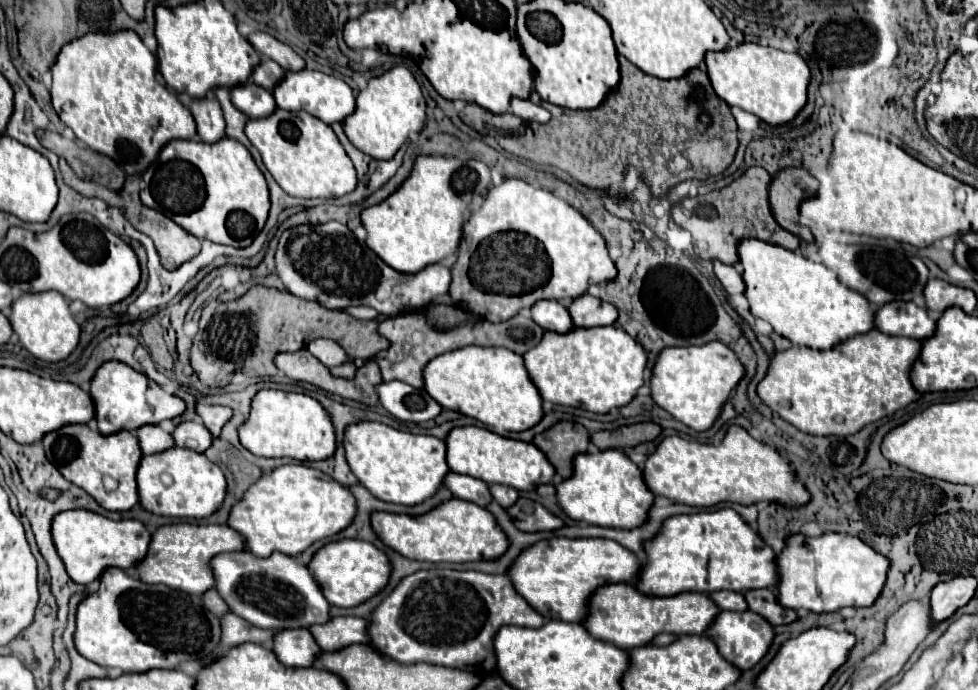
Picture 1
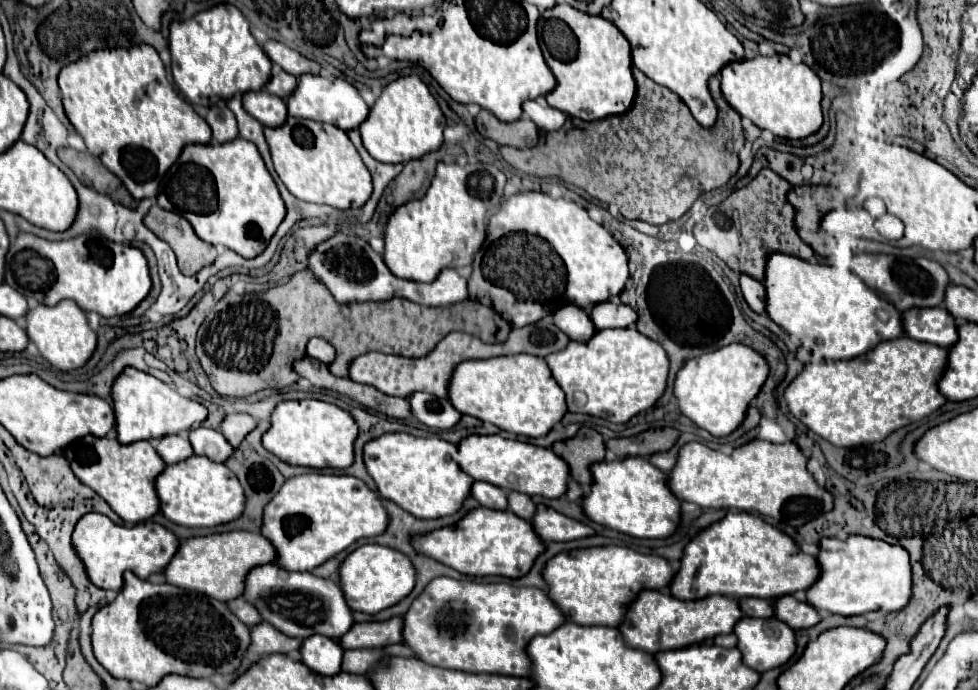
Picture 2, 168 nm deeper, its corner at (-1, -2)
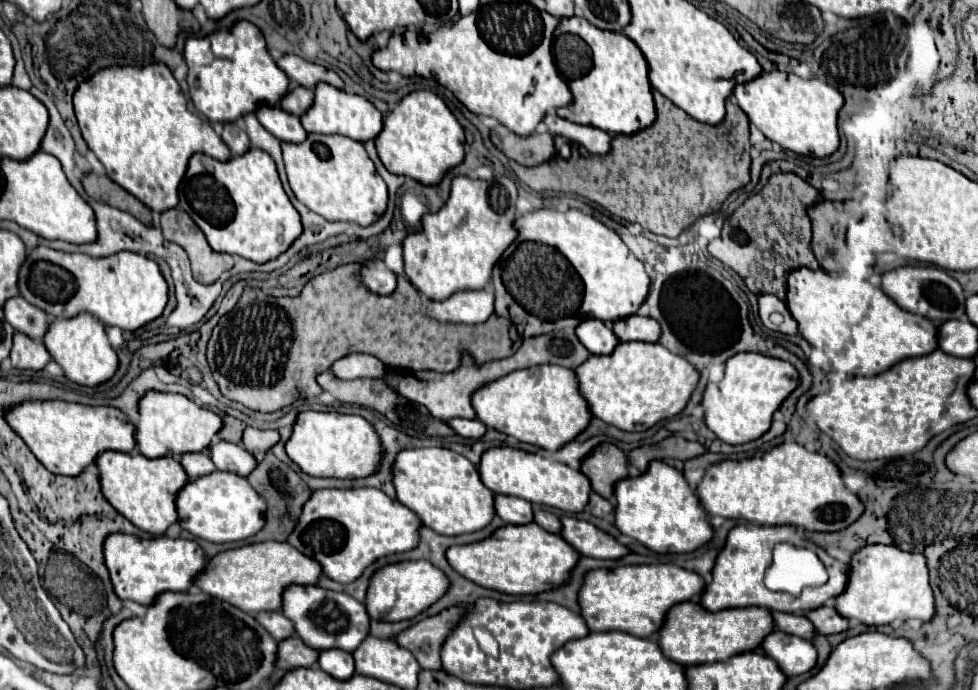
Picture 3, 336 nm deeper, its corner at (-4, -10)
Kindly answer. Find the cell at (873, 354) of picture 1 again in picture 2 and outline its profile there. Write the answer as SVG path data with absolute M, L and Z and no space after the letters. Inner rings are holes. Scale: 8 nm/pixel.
M897 337L849 361L805 363L783 397L791 415L821 439L837 447L857 447L883 441L891 431L937 411L947 401L937 391L937 379L945 365L947 349Z

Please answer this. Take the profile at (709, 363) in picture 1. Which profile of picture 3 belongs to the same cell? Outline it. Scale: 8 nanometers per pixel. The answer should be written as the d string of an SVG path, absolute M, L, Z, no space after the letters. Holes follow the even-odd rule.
M738 353L728 359L724 379L720 383L708 383L706 387L702 399L706 425L718 435L718 439L730 445L756 441L770 429L772 415L798 385L800 375L792 363L760 353Z

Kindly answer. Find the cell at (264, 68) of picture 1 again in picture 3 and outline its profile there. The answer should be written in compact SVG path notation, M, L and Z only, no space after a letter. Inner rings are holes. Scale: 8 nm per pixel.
M292 87L288 95L280 101L280 107L296 117L304 115L310 109L310 103L314 103L314 91L306 87Z

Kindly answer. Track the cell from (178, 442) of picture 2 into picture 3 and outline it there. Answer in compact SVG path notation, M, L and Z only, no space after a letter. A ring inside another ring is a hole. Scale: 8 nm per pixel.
M202 451L202 453L186 453L186 455L180 457L180 463L182 463L182 467L186 469L186 473L190 475L192 481L216 471L216 467L214 467L208 451Z

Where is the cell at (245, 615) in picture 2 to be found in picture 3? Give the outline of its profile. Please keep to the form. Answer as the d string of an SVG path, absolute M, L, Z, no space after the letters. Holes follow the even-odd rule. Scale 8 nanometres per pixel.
M262 611L258 615L254 615L258 619L258 623L262 627L266 627L266 631L270 635L274 635L274 639L282 641L282 639L288 639L290 635L294 635L294 625L290 623L290 619L286 619L280 611Z

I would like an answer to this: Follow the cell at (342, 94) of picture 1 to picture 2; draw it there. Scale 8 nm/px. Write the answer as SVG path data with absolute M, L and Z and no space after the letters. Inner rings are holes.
M321 75L299 77L299 87L295 87L295 95L291 95L291 99L287 99L287 107L289 107L291 117L331 123L343 131L359 127L369 113L369 107L365 105L365 101L361 99L361 95L357 93L357 89L353 85L349 85L347 81L343 81L339 77L325 79Z

